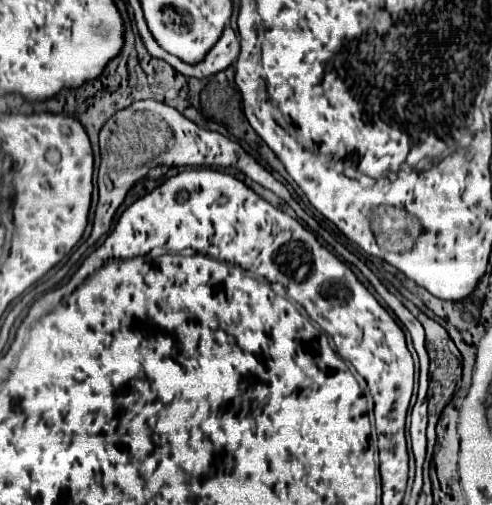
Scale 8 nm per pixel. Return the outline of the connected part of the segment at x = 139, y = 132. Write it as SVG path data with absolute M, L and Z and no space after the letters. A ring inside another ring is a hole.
M139 100L139 102L133 102L131 106L123 108L123 110L117 112L115 116L111 116L111 118L107 120L107 124L101 128L101 134L99 134L99 146L101 146L101 164L99 164L99 172L97 172L99 202L97 202L97 208L95 208L95 222L93 222L93 227L88 240L72 253L71 257L64 264L63 270L60 269L58 271L58 273L63 273L63 279L71 267L81 259L84 253L90 247L95 245L101 236L111 228L111 218L113 218L115 210L121 206L121 202L123 202L127 190L129 190L137 180L141 180L151 168L155 168L155 166L159 166L159 164L167 164L167 166L187 166L187 164L189 164L189 166L223 166L223 168L227 168L227 166L237 166L237 170L241 170L245 176L249 176L251 180L259 182L261 186L269 188L269 190L275 192L279 198L283 198L283 200L297 212L297 216L303 218L303 220L309 224L309 228L311 228L313 232L321 234L321 226L319 226L309 214L305 214L305 212L301 210L301 206L291 198L289 190L287 190L281 182L277 182L263 166L259 166L259 164L257 164L257 162L255 162L255 160L253 160L253 158L237 144L237 142L233 142L233 140L221 136L219 132L211 132L211 130L199 128L195 122L187 120L181 112L177 112L175 108L171 108L171 106L163 104L163 102L157 102L157 100Z

